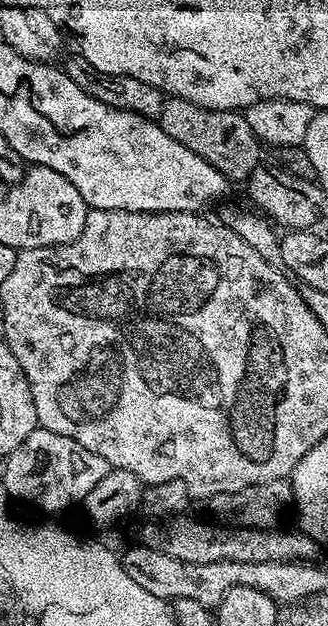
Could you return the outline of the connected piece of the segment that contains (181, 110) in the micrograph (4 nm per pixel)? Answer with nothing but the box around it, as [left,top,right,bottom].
[158,97,262,183]

